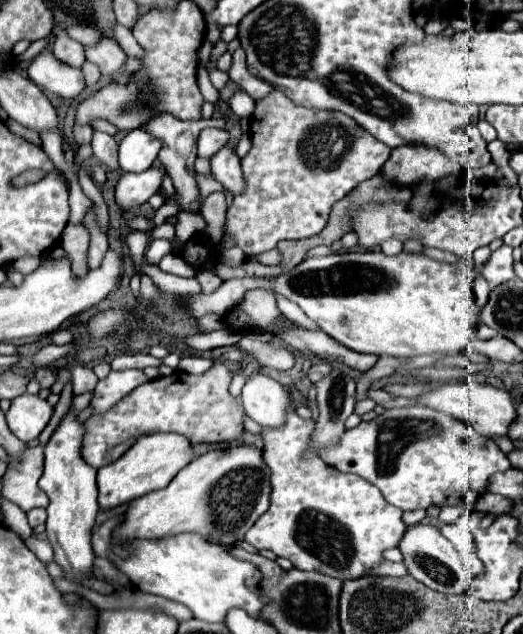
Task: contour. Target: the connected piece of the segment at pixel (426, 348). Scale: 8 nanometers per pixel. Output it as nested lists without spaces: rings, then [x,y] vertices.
[[[380,250],[340,252],[322,258],[306,258],[292,272],[268,280],[268,288],[296,302],[328,336],[362,354],[412,358],[420,354],[460,354],[476,334],[480,306],[472,290],[472,270],[466,262],[438,262],[424,254],[400,252],[386,256]]]

